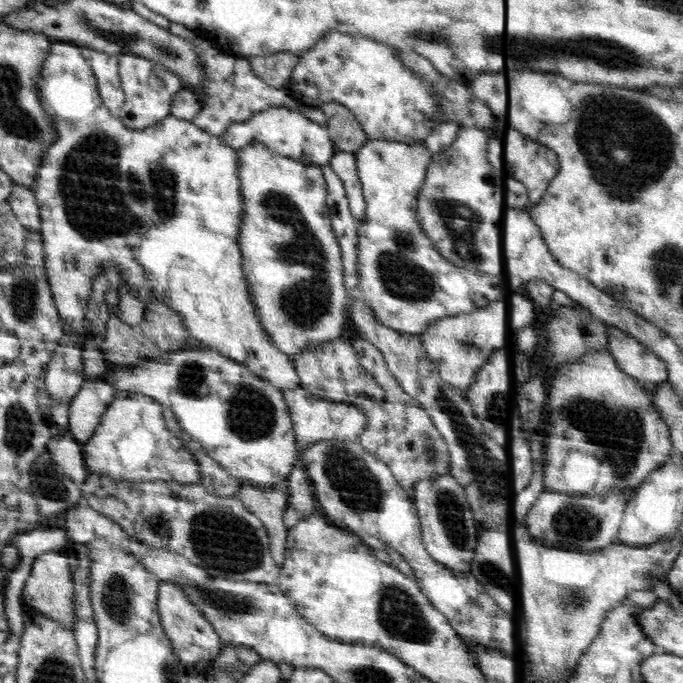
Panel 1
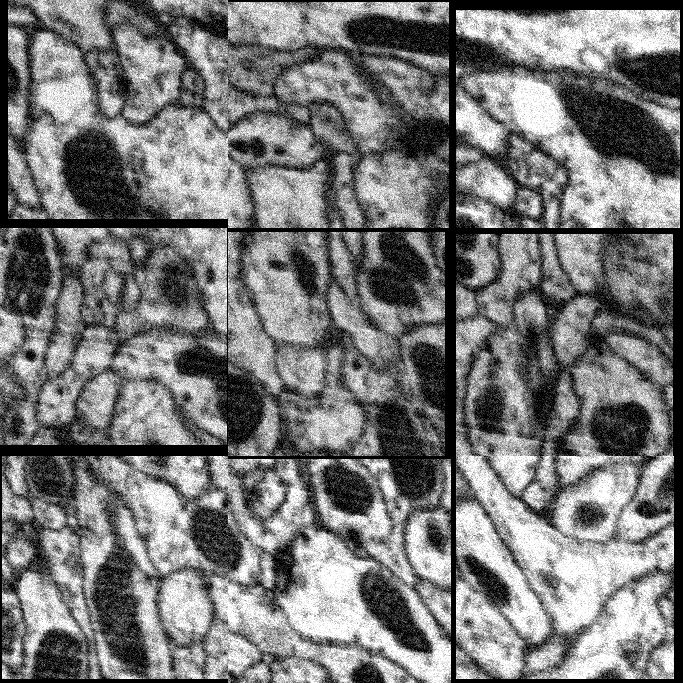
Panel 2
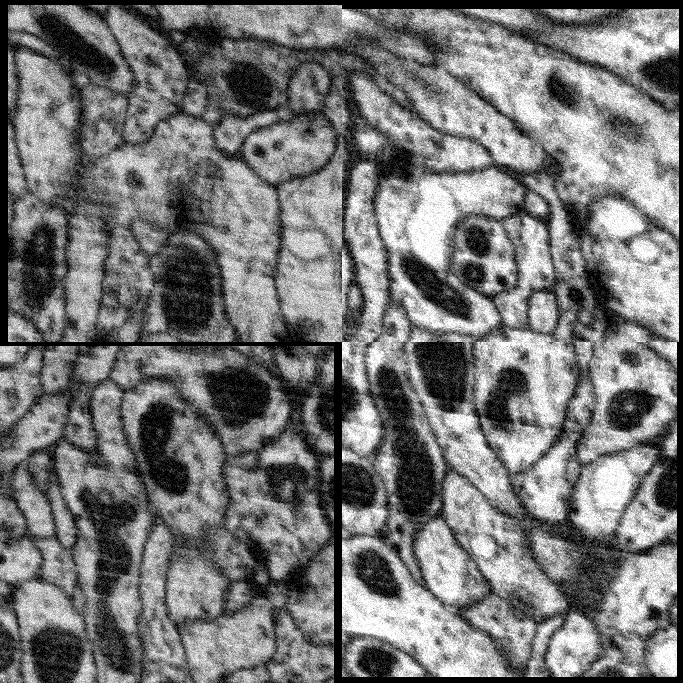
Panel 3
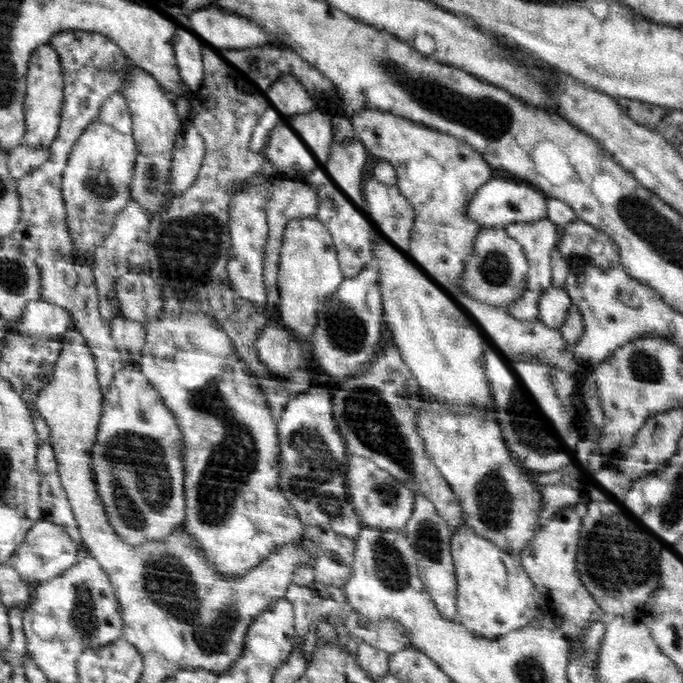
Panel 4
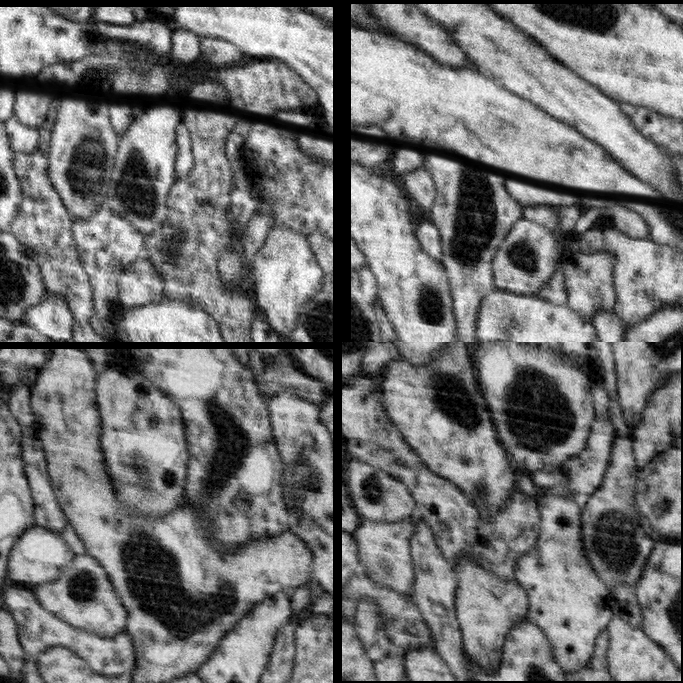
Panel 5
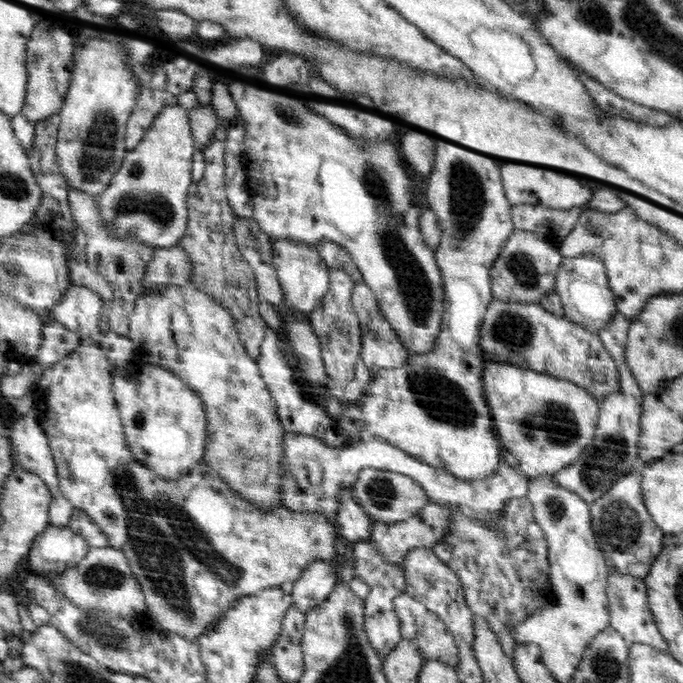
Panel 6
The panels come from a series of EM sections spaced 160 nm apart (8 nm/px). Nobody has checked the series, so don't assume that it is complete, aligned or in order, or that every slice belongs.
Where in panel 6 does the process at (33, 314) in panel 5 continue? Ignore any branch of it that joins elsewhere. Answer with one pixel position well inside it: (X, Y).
(81, 310)

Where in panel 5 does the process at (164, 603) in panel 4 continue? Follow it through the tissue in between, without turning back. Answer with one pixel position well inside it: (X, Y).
(182, 596)

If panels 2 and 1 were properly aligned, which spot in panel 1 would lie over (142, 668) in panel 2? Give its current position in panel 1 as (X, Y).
(144, 672)

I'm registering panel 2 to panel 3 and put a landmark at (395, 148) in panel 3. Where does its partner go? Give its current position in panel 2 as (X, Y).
(393, 141)

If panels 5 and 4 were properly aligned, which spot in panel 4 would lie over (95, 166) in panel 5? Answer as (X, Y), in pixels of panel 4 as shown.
(107, 171)

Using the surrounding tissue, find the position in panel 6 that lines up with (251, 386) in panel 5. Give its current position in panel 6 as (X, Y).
(260, 380)

